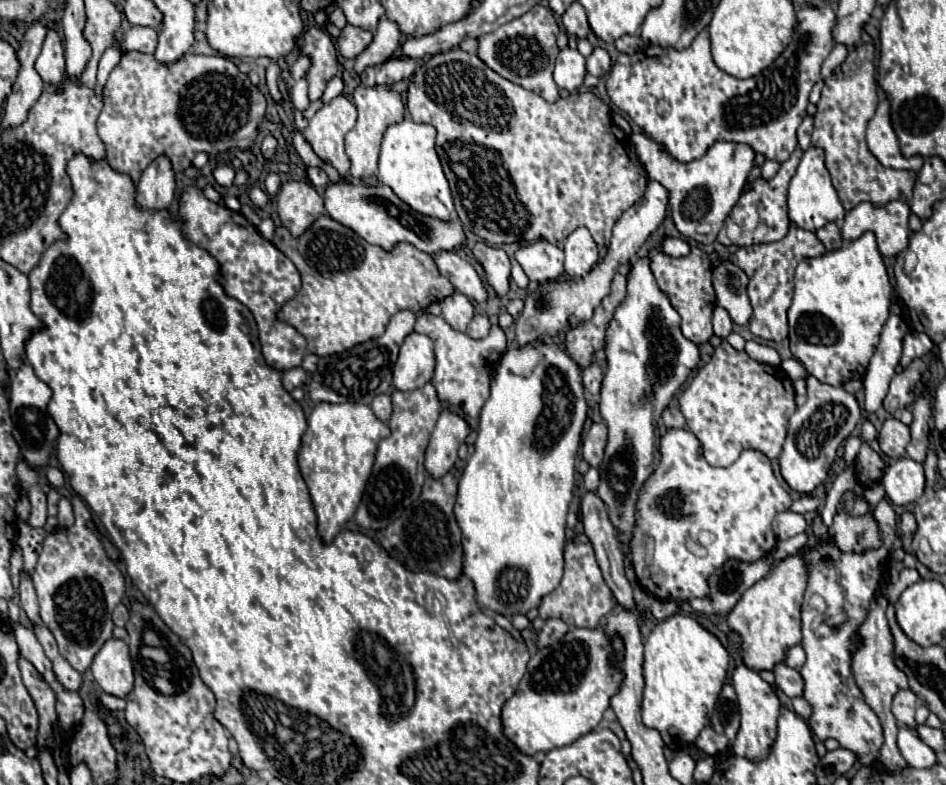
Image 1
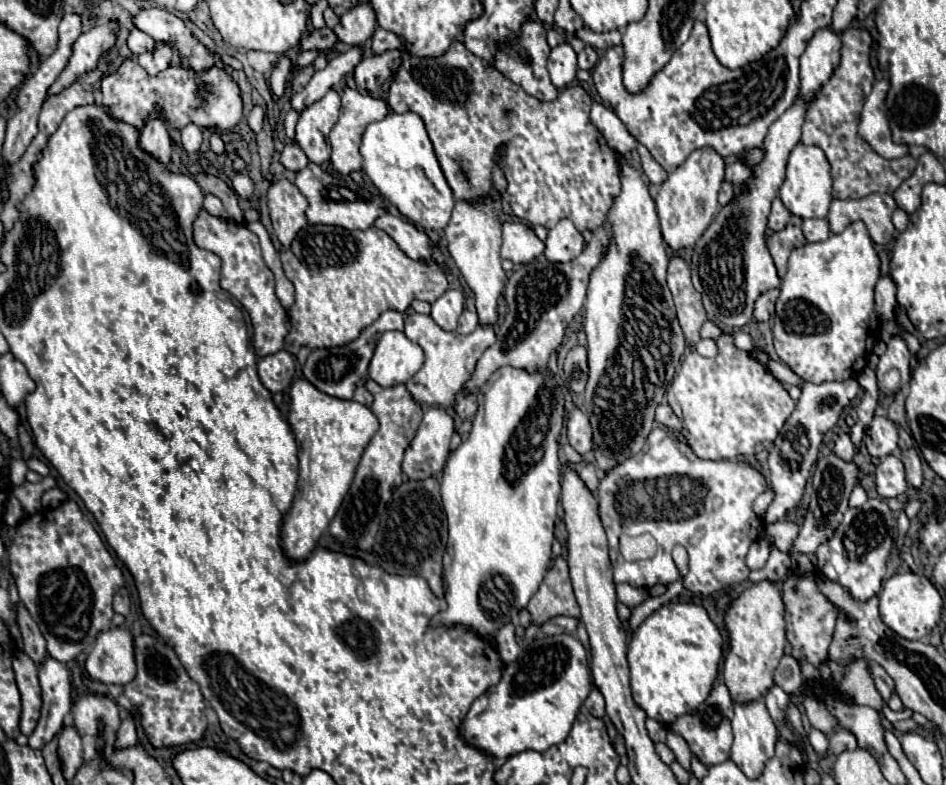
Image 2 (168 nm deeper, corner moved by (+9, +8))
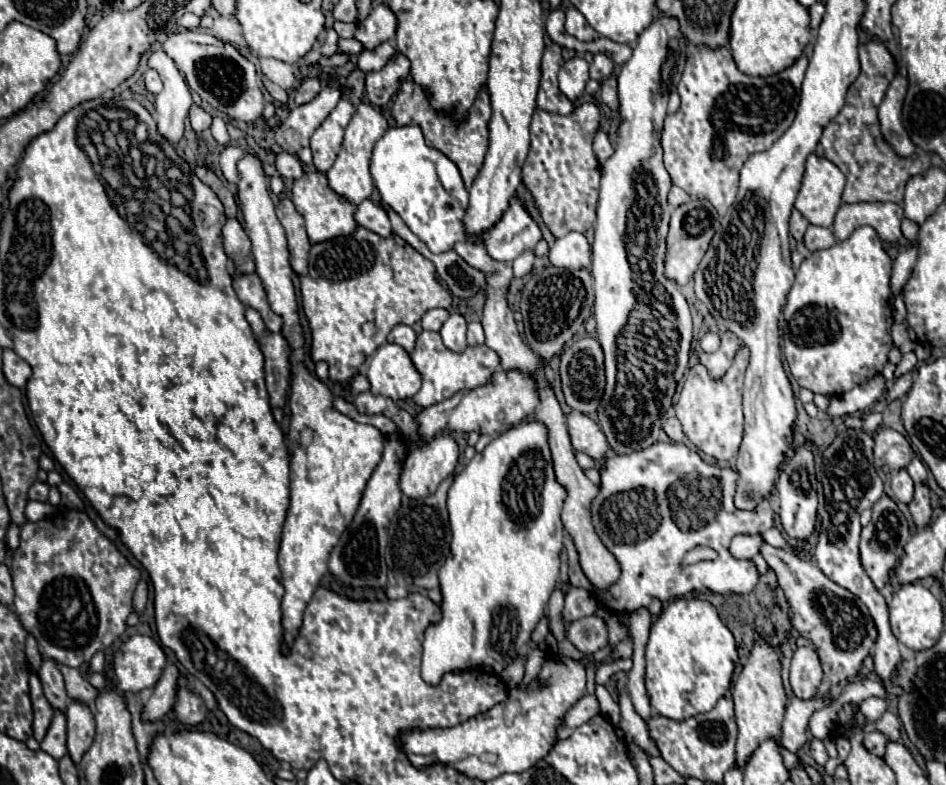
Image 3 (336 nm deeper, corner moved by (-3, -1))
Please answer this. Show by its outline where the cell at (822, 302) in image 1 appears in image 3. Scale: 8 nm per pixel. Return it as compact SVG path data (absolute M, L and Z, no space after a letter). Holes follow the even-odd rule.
M869 225L857 227L849 239L839 241L829 249L815 251L801 263L783 309L785 321L791 331L789 335L783 335L783 353L799 387L821 395L843 395L855 385L881 373L883 365L887 363L887 353L893 347L893 309L889 279L891 259L883 249L883 243L877 237L875 229L871 229Z

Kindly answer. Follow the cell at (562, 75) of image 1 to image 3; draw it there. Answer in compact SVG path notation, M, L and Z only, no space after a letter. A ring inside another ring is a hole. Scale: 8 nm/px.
M581 57L565 61L563 67L559 69L559 89L571 101L583 95L587 81L589 81L589 63Z

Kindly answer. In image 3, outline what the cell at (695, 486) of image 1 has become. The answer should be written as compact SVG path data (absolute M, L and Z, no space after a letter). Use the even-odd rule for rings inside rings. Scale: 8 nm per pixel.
M655 443L639 453L605 457L599 473L601 487L595 501L591 501L591 521L603 545L615 555L621 567L621 577L605 591L595 589L581 571L575 545L567 539L565 549L573 587L587 589L599 605L605 605L617 615L647 607L653 597L667 603L701 589L721 595L745 595L753 591L759 581L759 571L751 561L733 559L729 555L729 543L735 535L763 533L771 529L773 511L767 501L755 511L739 511L733 505L737 481L733 469L709 465L697 455L697 451L677 443ZM695 547L711 547L719 557L715 561L699 561L679 567L683 555Z

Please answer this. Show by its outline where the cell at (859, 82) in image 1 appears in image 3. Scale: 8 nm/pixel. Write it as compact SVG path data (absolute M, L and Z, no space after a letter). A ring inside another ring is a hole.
M869 41L859 45L859 59L861 59L861 73L855 79L855 83L849 87L843 109L825 127L819 147L821 147L821 153L829 161L833 161L847 177L845 191L843 191L845 203L891 201L901 205L905 183L909 181L909 177L925 173L929 169L929 163L919 155L907 157L907 159L899 157L879 131L877 107L897 71L891 53L879 41Z

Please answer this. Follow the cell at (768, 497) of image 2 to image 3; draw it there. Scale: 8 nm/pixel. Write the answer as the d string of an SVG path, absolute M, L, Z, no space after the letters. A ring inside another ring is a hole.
M739 535L739 537L733 537L729 545L729 553L735 559L751 559L753 555L759 553L761 543L763 543L761 535Z

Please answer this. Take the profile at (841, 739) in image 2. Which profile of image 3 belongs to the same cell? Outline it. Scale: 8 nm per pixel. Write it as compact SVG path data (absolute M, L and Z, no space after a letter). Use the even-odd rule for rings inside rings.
M871 731L871 733L865 735L865 741L863 741L863 743L865 743L865 747L867 747L871 753L883 757L889 739L887 739L887 735L881 733L881 731Z

